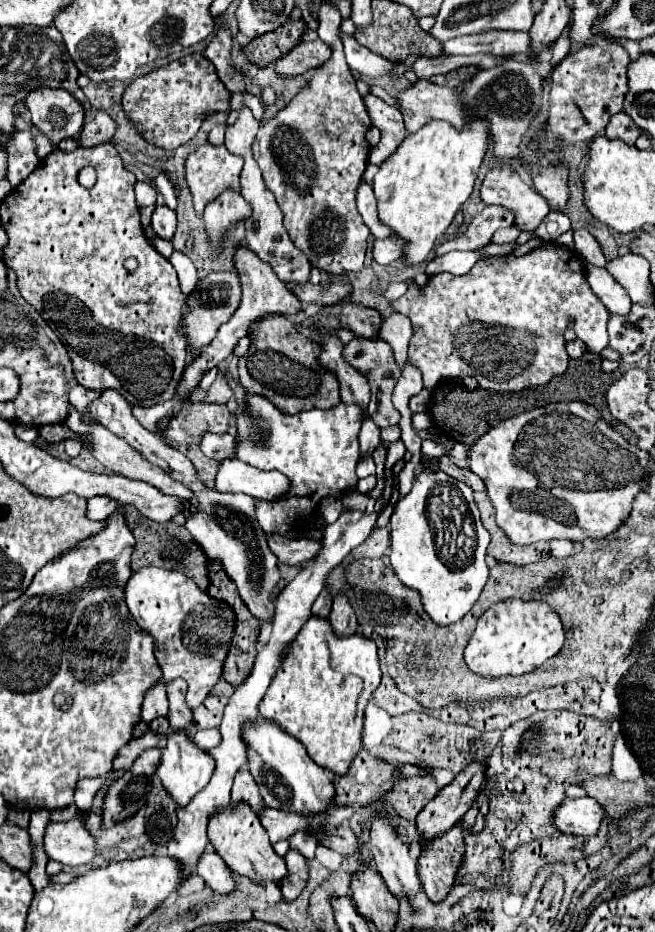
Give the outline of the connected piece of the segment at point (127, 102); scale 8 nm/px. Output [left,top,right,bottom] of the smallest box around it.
[122,53,230,151]

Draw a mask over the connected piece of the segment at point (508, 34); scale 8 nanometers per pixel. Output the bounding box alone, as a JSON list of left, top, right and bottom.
[442,31,530,57]

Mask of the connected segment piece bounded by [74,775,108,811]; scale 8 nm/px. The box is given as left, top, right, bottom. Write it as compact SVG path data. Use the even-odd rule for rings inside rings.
M106 775L106 777L98 777L98 779L88 777L88 779L78 781L76 791L74 791L74 803L76 803L76 807L78 807L80 811L90 811L92 799L94 799L96 791L102 787L102 783L104 783L106 779L108 779L108 775Z

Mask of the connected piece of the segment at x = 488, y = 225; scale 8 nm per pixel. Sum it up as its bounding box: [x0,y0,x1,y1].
[436,205,514,255]

